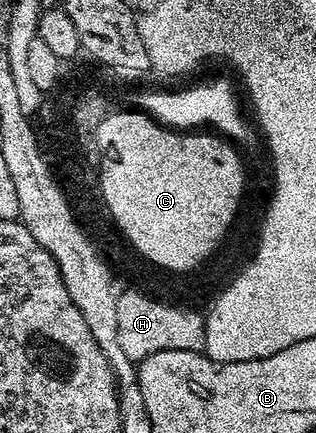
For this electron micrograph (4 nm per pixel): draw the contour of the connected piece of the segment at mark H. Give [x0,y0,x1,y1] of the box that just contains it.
[117,294,203,364]

